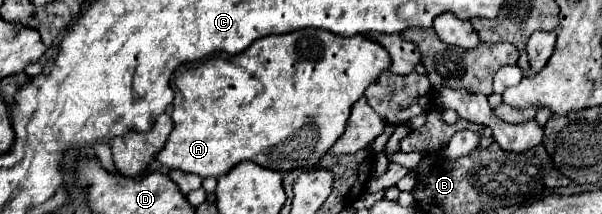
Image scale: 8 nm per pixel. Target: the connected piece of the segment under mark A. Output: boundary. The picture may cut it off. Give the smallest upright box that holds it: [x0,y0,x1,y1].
[157,29,389,179]

